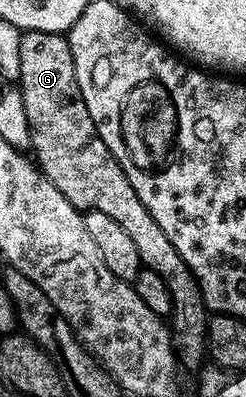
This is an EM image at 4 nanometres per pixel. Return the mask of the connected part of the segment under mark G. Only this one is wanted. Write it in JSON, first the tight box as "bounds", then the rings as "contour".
{"bounds":[18,30,210,371],"contour":[[[37,30],[21,33],[18,88],[26,104],[26,120],[32,133],[31,153],[40,173],[45,174],[54,188],[58,188],[58,192],[62,192],[62,196],[66,196],[77,210],[106,212],[110,220],[118,220],[118,224],[130,232],[130,240],[138,244],[141,263],[158,272],[162,284],[166,284],[170,292],[170,333],[179,365],[183,369],[185,366],[188,370],[199,371],[205,365],[204,358],[206,362],[210,311],[204,304],[198,280],[192,275],[186,260],[178,256],[178,248],[170,244],[170,236],[158,228],[146,204],[138,200],[138,192],[134,192],[126,172],[122,172],[98,136],[94,120],[90,120],[90,112],[86,112],[86,100],[82,100],[78,76],[74,72],[74,56],[63,33]]]}

